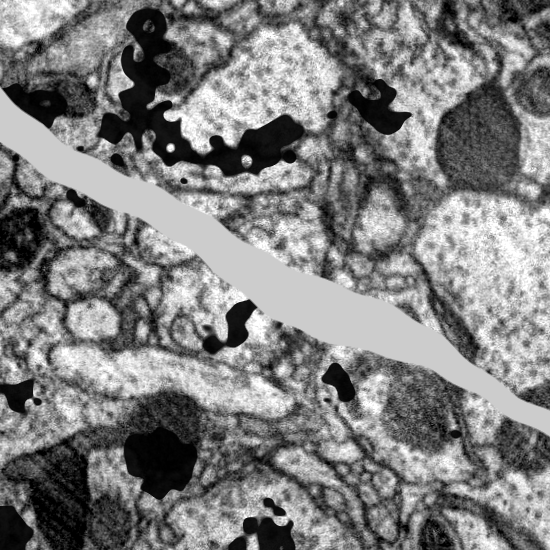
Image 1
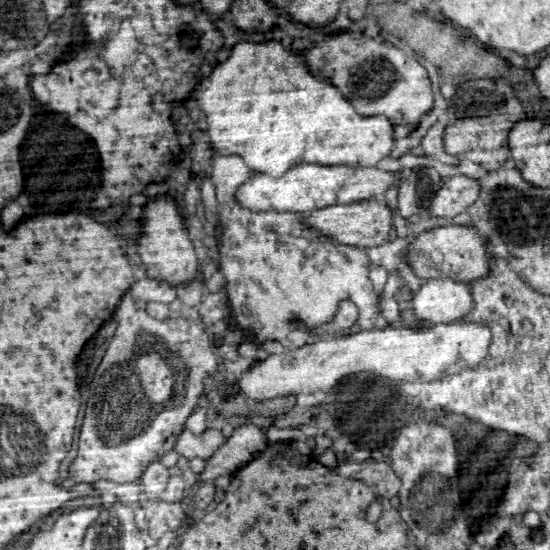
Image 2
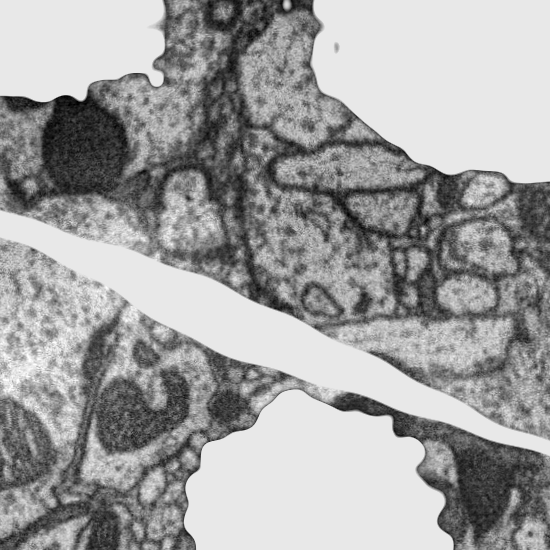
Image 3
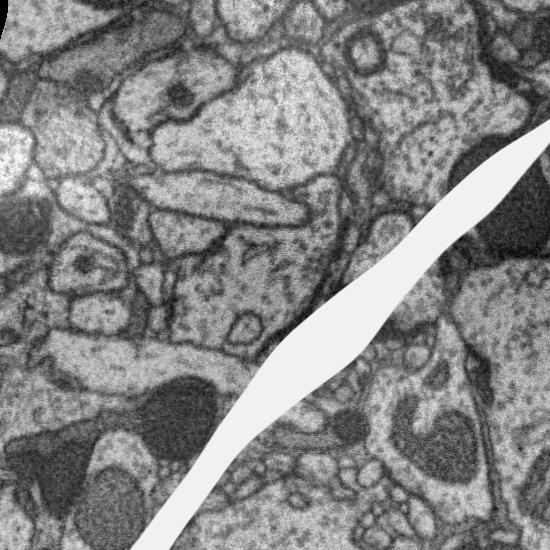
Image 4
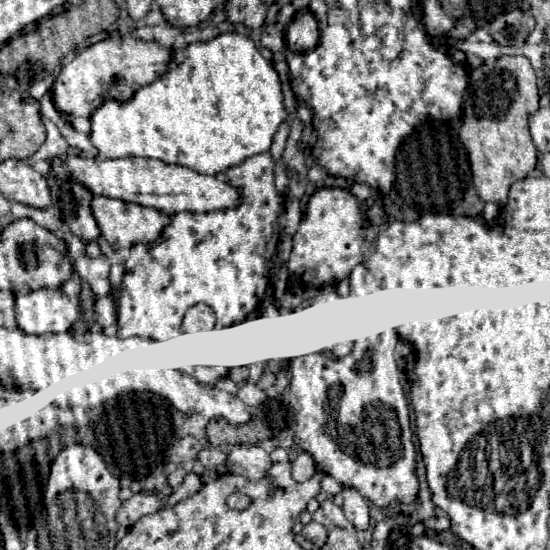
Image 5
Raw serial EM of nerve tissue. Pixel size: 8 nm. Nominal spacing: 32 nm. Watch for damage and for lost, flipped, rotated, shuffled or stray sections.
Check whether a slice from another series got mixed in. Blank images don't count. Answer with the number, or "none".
none

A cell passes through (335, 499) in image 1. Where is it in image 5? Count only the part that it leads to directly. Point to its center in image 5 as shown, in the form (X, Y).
(313, 532)

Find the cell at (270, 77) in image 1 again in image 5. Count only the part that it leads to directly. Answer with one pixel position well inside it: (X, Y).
(220, 104)

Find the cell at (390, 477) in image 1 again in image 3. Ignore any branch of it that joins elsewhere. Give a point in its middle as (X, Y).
(154, 484)

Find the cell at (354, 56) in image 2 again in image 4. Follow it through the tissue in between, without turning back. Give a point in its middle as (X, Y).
(173, 89)

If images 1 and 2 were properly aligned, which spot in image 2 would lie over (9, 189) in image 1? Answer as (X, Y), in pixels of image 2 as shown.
(514, 161)

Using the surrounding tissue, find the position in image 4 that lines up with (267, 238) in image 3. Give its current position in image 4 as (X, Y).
(304, 274)

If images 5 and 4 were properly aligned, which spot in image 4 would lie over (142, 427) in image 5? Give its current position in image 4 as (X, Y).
(185, 410)

